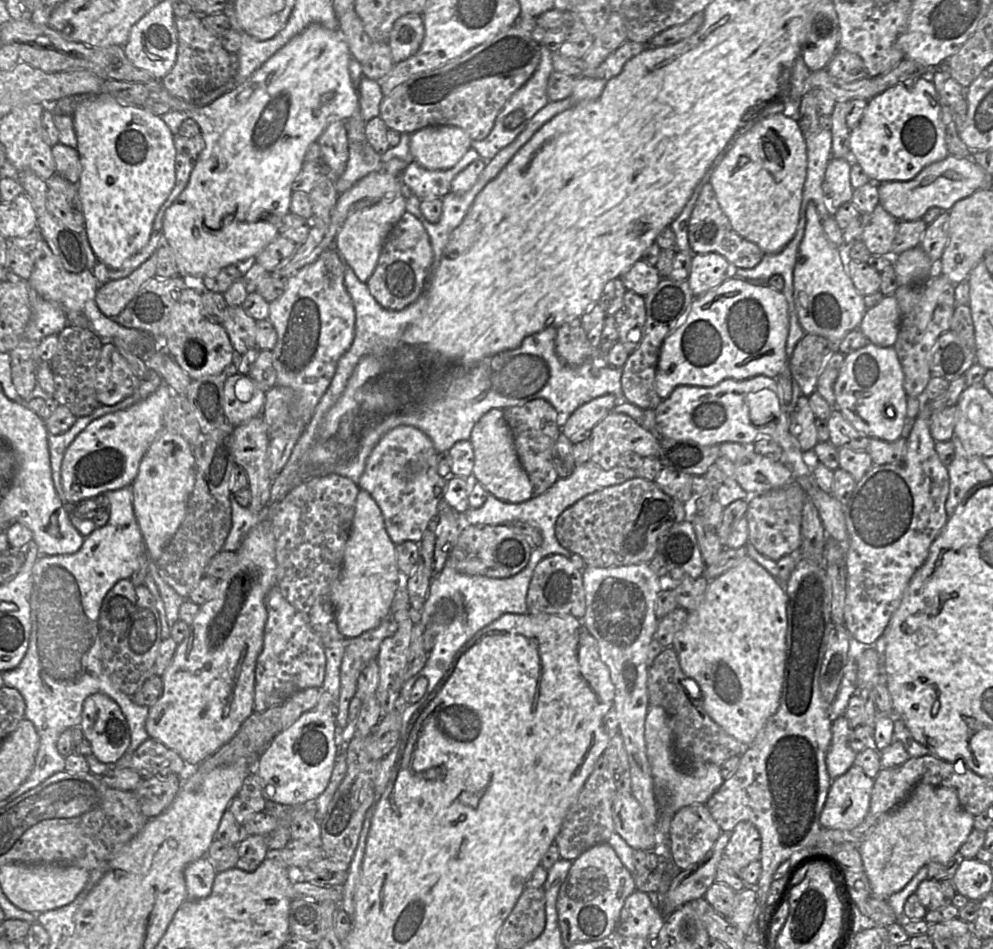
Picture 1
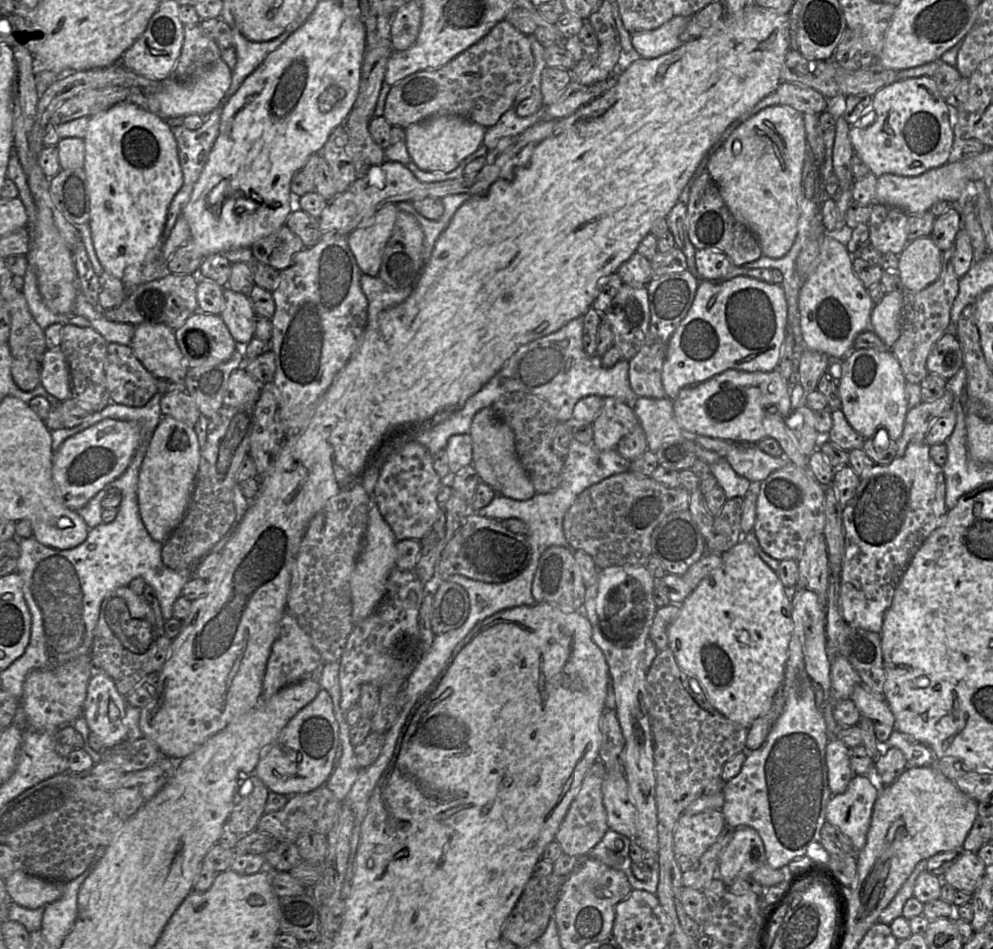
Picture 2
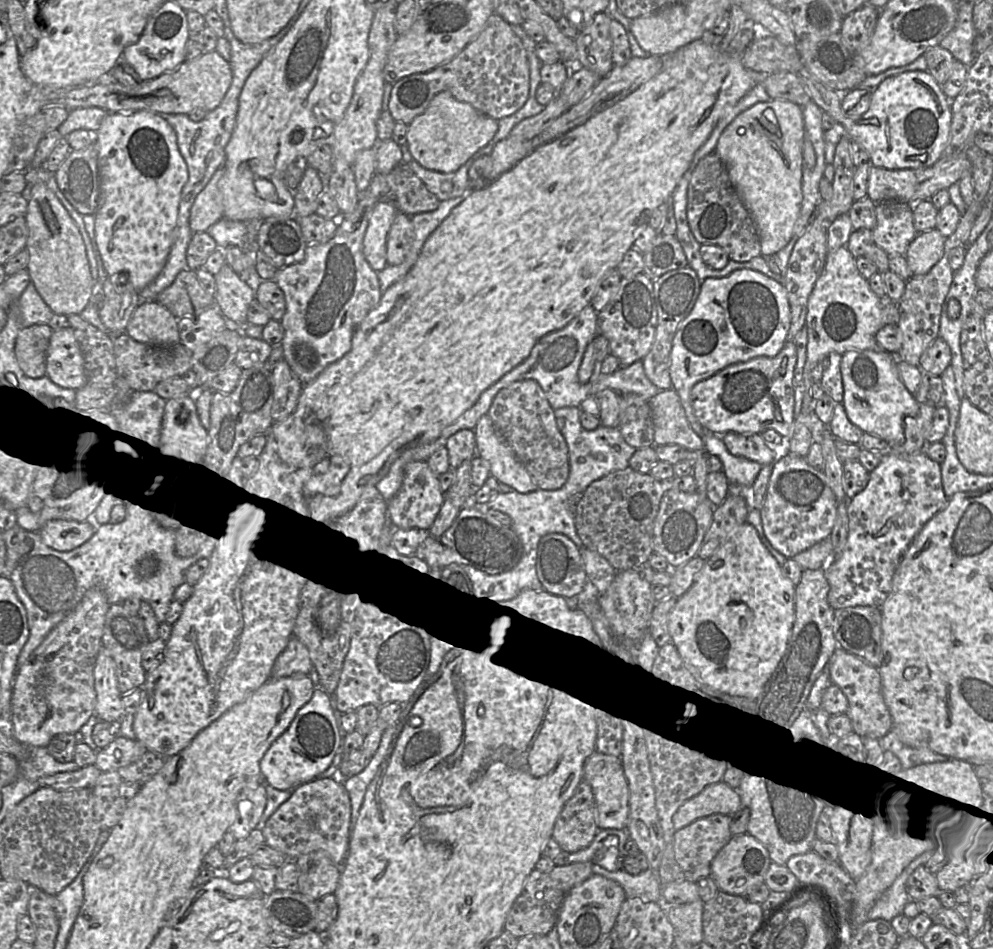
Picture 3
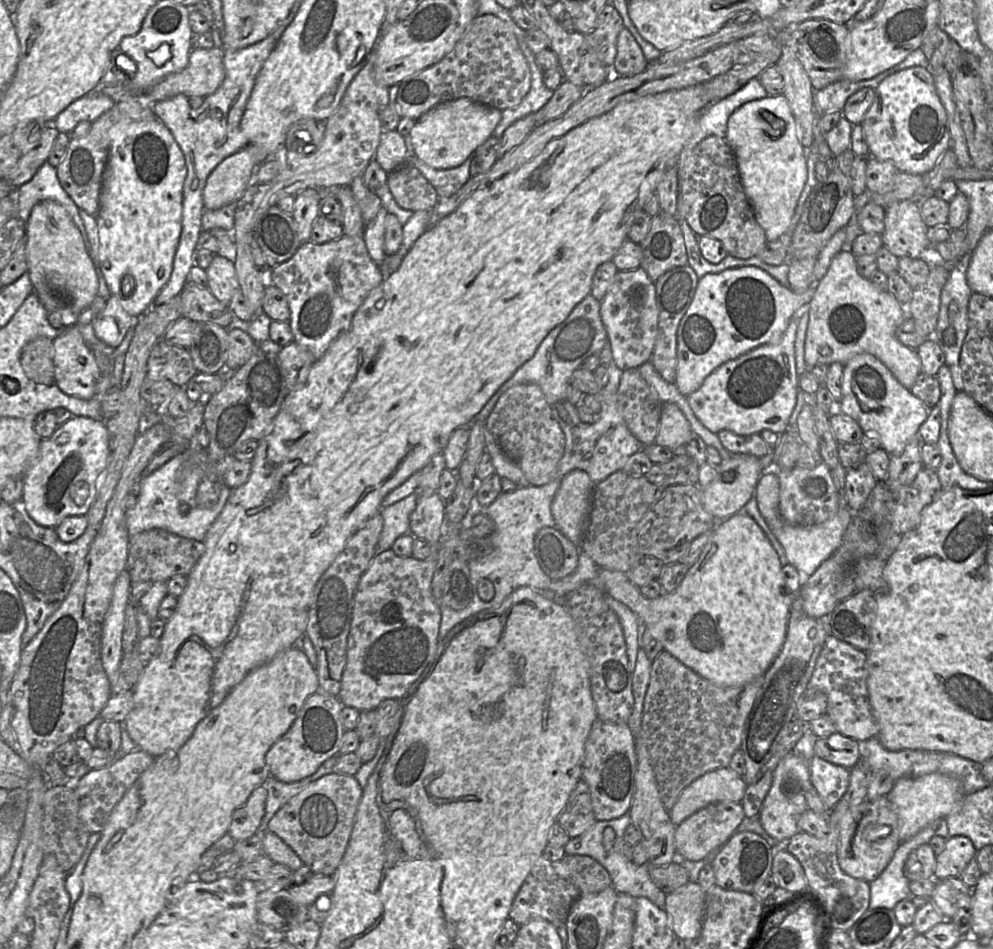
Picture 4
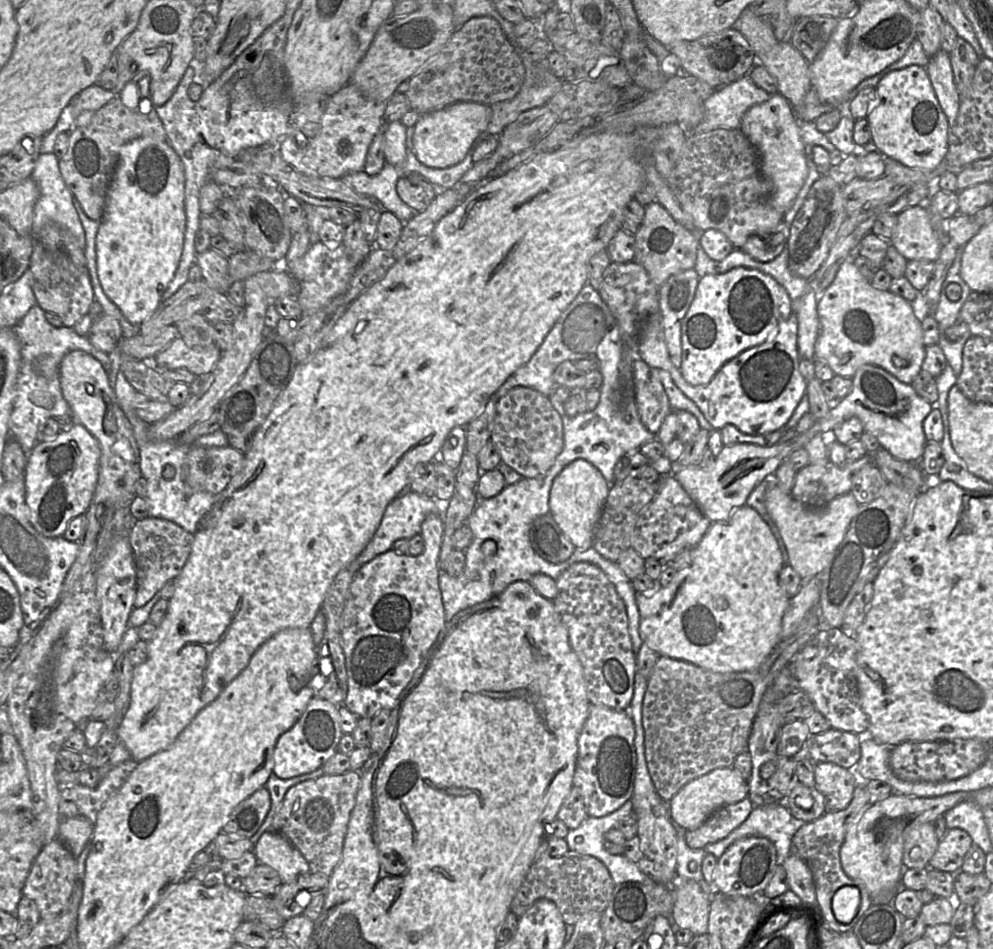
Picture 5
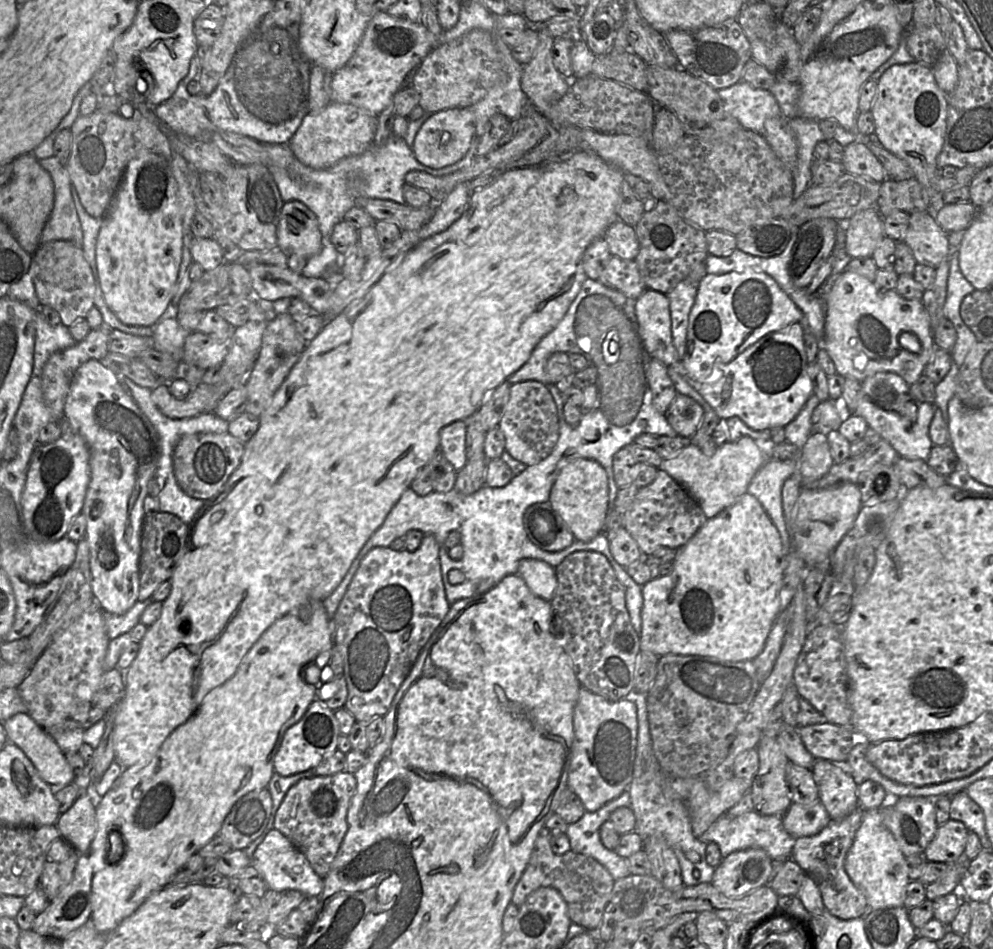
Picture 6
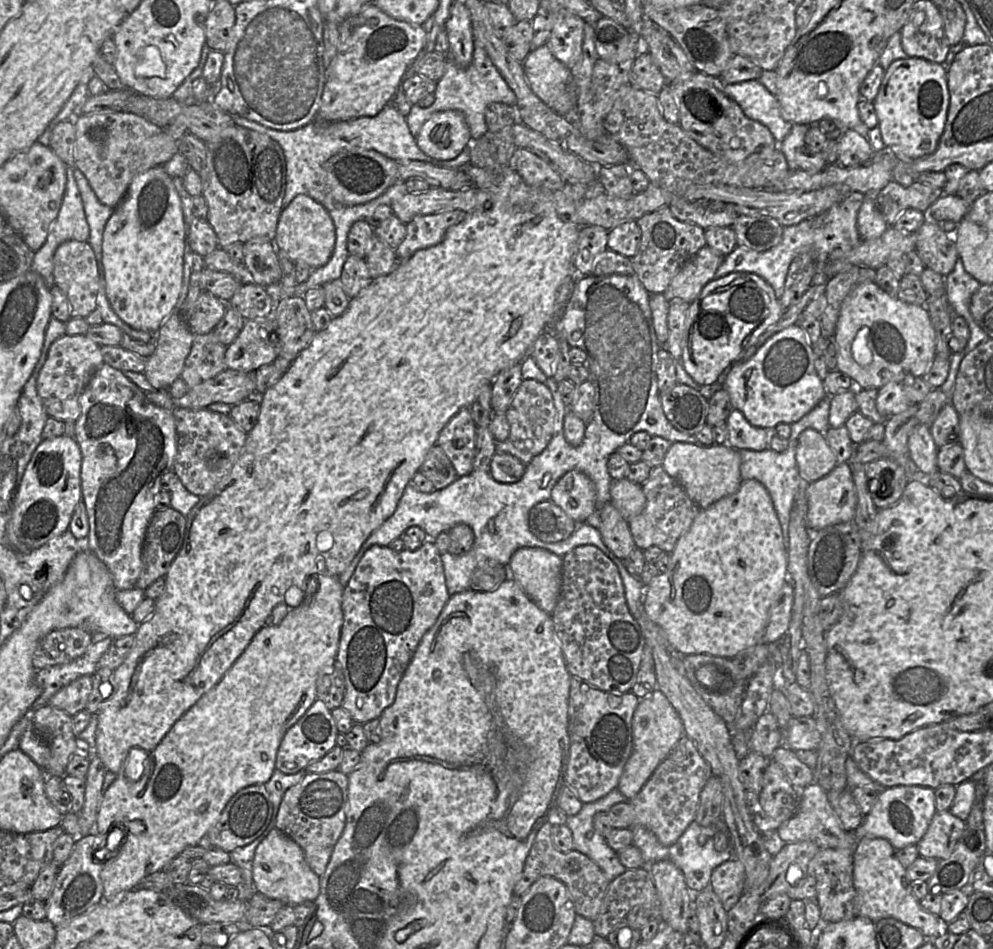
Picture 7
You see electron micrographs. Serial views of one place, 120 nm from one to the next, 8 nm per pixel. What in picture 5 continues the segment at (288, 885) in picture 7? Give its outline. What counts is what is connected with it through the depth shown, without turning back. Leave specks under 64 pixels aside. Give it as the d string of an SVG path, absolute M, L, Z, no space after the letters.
M266 831L254 846L258 864L270 866L276 870L282 883L294 882L299 876L310 872L308 862L301 852L281 833Z

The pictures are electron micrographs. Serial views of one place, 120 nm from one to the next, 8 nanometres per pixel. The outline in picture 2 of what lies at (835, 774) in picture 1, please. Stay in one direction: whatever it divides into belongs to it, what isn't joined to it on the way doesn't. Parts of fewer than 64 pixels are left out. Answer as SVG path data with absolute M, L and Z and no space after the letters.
M829 738L825 750L825 761L832 796L845 792L854 776L850 765L850 749L837 738Z

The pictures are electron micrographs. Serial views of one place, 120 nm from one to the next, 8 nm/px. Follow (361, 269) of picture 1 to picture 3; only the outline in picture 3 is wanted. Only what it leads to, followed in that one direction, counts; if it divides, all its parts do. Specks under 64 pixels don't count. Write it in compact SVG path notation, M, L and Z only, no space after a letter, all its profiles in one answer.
M381 199L373 207L363 238L363 255L377 273L385 268L386 240L397 208L390 199Z

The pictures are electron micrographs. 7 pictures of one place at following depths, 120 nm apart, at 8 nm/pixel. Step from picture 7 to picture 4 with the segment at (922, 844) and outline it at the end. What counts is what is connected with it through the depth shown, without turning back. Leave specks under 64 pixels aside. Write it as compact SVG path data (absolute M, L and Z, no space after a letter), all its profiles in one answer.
M950 836L944 850L936 856L934 879L943 881L950 877L960 877L967 864L976 858L977 850L965 836Z

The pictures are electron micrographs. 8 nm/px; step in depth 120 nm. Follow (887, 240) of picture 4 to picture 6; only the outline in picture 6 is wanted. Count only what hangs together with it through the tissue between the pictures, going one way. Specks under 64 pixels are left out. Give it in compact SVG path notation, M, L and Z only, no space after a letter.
M926 211L910 214L903 242L910 247L917 263L937 268L949 259L947 233Z

